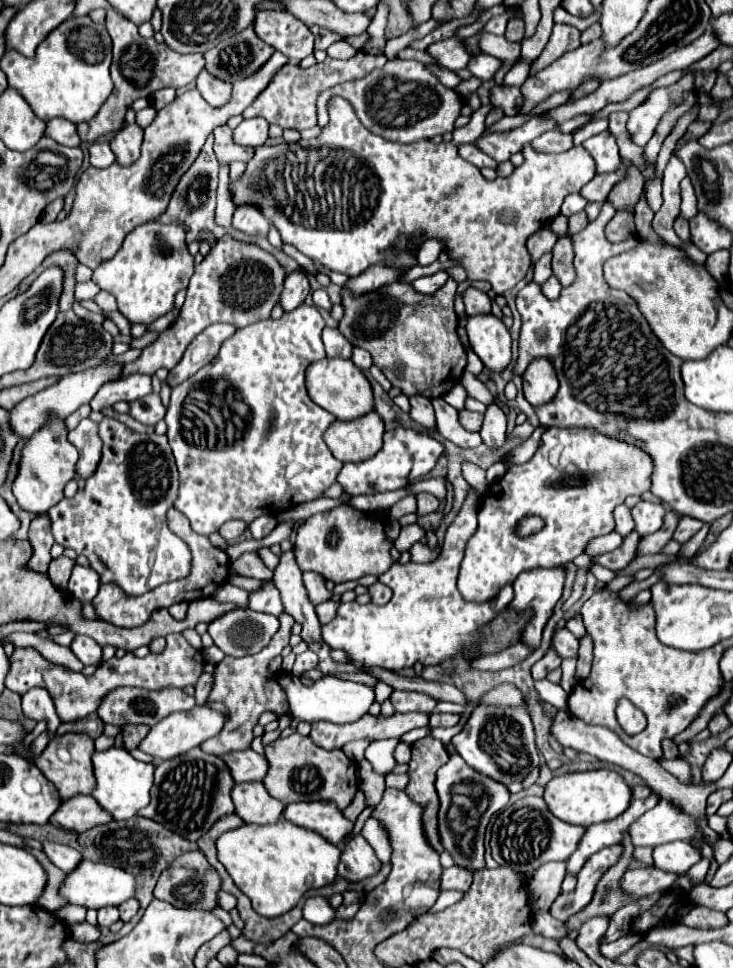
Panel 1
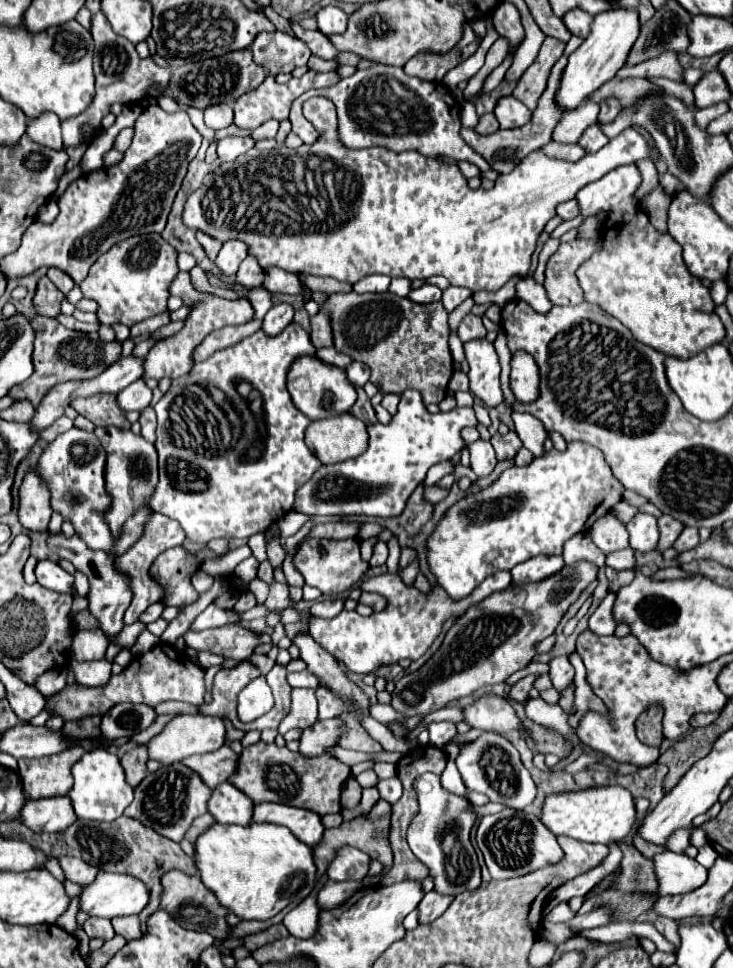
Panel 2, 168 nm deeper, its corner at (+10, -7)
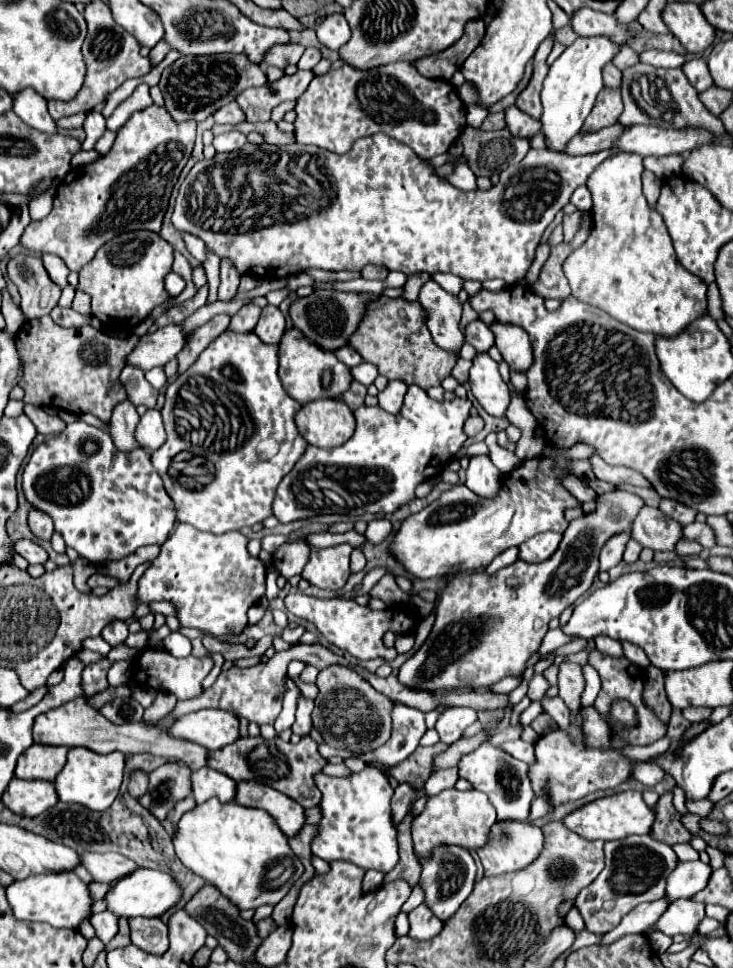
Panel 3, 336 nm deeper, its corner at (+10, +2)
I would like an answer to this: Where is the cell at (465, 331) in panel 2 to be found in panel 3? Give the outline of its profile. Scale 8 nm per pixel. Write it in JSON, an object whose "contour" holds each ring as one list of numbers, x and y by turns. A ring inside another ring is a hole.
{"contour":[[473,321,467,325,467,335,465,339,479,351,479,353,487,353,493,347,493,333,491,329,483,323,483,321]]}

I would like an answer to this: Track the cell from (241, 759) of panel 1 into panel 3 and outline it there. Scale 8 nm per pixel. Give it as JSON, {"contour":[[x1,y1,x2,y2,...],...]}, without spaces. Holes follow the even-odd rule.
{"contour":[[83,697,67,701,65,705,59,705,57,709,39,715,33,725,33,739,35,739,35,743,43,743,43,745,85,747,99,755,121,751,123,755,149,753,149,755,159,755,159,757,167,757,167,759,181,759,193,771,199,767,205,767,205,761,207,761,205,747,191,743,191,741,183,741,179,737,173,737,169,733,169,727,161,729,161,727,157,727,153,723,145,723,145,721,129,723,129,725,113,725,111,721,101,717,101,713,97,709,93,709]]}

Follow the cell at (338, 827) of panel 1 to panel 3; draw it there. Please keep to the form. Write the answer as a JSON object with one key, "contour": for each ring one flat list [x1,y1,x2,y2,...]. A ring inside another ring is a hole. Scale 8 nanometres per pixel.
{"contour":[[257,781,237,783,235,801,245,807,257,807,267,811,287,837,295,837,305,823,305,809,301,805,297,805,281,791,269,789,267,785,261,785]]}

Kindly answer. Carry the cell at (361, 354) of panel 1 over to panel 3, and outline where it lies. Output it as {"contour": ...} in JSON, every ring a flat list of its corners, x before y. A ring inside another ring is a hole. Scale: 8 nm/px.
{"contour":[[361,363,361,365,357,365,357,367,351,369,351,375,353,375,359,383,363,383,363,385,369,387,369,385,377,379,379,371,377,371,377,367,371,365,371,363]]}

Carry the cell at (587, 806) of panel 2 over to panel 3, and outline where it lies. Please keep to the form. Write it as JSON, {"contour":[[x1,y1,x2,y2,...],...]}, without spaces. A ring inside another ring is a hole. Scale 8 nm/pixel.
{"contour":[[623,791,611,797,597,799,593,803,583,805,579,811,569,813,563,823,579,833,585,839,603,839,603,841,615,841,625,839,629,835,647,835,651,831,651,825,655,821,655,811,645,805,639,791]]}

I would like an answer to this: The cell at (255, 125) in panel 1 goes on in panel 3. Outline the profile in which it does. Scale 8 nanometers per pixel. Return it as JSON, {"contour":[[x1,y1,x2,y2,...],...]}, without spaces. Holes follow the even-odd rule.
{"contour":[[239,131,223,133,223,135,219,135,219,137,213,139,213,147,217,151,227,151,227,153,241,149,245,143,247,143,247,137,243,133,239,133]]}

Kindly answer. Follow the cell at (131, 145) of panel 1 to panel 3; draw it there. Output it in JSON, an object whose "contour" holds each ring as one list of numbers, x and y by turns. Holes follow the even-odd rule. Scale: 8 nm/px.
{"contour":[[81,151,81,153,77,153,73,159,71,159,71,167,79,167,79,165,87,165,87,163,91,163,91,161,95,161,99,155,97,155,97,151]]}

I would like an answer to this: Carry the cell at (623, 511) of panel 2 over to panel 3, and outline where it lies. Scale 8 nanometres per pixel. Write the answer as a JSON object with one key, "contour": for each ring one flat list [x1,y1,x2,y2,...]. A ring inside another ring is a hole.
{"contour":[[621,489,609,491,599,497,595,511,585,513,583,517,573,519,569,523,557,553,553,553,549,561,525,563,519,559,513,565,499,569,493,575,485,571,457,573,455,579,451,579,449,585,441,591,433,631,429,633,421,649,403,663,399,671,399,681,415,689,439,691,439,689,465,689,465,687,479,689,479,687,489,687,501,681,503,677,523,677,525,665,529,657,539,649,547,633,549,621,553,617,559,617,565,607,573,605,591,587,599,569,601,547,609,537,613,537,613,533,623,533,631,529,633,517,637,517,643,505,645,505,643,499,635,493,621,491]]}

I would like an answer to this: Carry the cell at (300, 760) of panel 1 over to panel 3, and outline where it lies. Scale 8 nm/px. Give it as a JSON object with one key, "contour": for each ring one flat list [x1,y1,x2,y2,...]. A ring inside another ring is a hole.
{"contour":[[307,735,301,737,297,745,293,743,283,743,279,737,277,739,263,739,263,737,243,737,237,739,233,745,227,745,219,751,209,751,209,761,207,767,221,771,229,775,233,781,257,781,263,785,269,785,293,801,297,801,301,807,317,807,321,801,321,793,313,785,313,775,321,771,327,765,327,761,319,755,317,743]]}

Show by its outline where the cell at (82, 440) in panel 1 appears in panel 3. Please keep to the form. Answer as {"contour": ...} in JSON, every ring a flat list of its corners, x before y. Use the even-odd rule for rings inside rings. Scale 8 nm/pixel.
{"contour":[[83,421,69,423,63,433,49,437,33,451,23,471,21,489,31,507,53,519,55,531,63,537,65,545,75,549,91,565,125,559,125,555,135,553,143,545,163,545,177,521,173,499,165,493,161,477,151,465,151,453,141,447,121,451,115,447,109,431]]}

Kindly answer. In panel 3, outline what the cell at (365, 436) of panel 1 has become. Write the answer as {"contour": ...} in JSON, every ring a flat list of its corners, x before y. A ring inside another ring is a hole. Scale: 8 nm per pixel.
{"contour":[[317,399,297,411,295,425,309,445,329,449,351,437,355,417,341,399]]}

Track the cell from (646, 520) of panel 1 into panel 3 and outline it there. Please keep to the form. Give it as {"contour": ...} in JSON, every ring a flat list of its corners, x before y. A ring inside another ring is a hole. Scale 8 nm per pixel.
{"contour":[[645,505,633,521,631,537,653,551,673,551,683,537,683,527,659,509]]}

